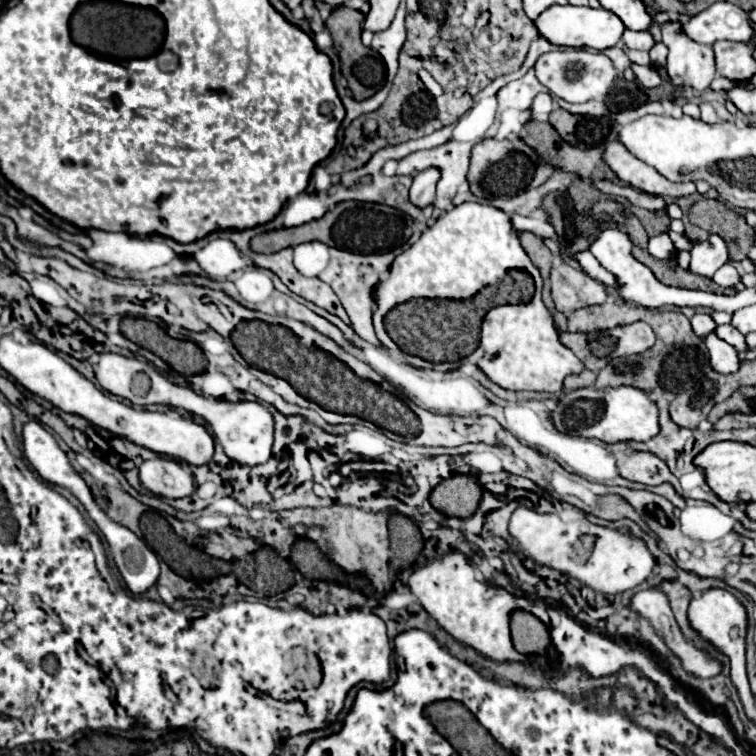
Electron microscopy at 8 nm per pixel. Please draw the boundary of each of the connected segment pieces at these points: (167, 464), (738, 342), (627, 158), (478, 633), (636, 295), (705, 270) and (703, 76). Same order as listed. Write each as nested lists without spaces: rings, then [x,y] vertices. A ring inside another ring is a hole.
[[[157,456],[139,466],[139,482],[151,494],[161,498],[185,498],[193,494],[191,472],[173,458]]]
[[[729,324],[717,326],[717,328],[715,328],[715,336],[721,338],[721,340],[725,340],[725,342],[729,342],[729,344],[731,344],[733,348],[737,348],[737,350],[747,350],[747,348],[745,348],[745,342],[743,342],[743,336],[741,336],[733,326],[729,326]]]
[[[614,134],[606,137],[603,147],[603,160],[609,164],[609,168],[617,174],[621,182],[653,196],[677,198],[695,194],[695,184],[673,184],[665,180],[659,172],[653,172],[653,168],[641,164],[641,160],[637,160]]]
[[[447,552],[441,558],[429,560],[423,566],[415,568],[409,578],[409,588],[417,596],[421,606],[457,642],[473,648],[477,654],[493,662],[529,664],[527,656],[521,656],[513,646],[509,646],[509,620],[517,608],[543,608],[543,604],[533,604],[531,600],[509,596],[507,590],[483,582],[475,576],[473,566],[461,552]]]
[[[601,230],[601,234],[597,236],[597,240],[591,244],[591,254],[599,260],[601,266],[605,266],[609,272],[613,272],[619,280],[621,280],[621,288],[617,290],[625,300],[629,302],[639,304],[639,306],[647,309],[661,308],[661,306],[669,306],[669,308],[681,308],[681,306],[693,306],[693,290],[687,290],[687,288],[671,288],[671,286],[665,286],[661,284],[653,276],[653,272],[649,272],[647,266],[643,266],[641,262],[637,262],[633,256],[631,256],[631,240],[625,232],[621,230]]]
[[[709,236],[705,242],[695,242],[691,248],[691,264],[689,270],[711,278],[717,268],[721,268],[727,262],[727,248],[725,242],[719,236]]]
[[[671,22],[661,26],[663,44],[669,48],[667,74],[675,86],[691,86],[697,92],[709,88],[715,78],[711,46],[697,44],[689,36],[681,36],[681,24]]]

